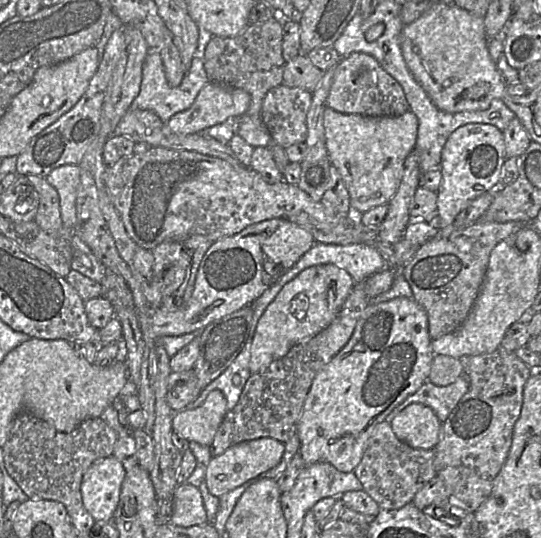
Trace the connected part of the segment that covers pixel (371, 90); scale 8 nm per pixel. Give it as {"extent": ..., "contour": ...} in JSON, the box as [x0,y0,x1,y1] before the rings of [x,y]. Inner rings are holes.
{"extent":[326,52,410,116],"contour":[[[362,52],[342,57],[336,65],[326,106],[344,114],[367,116],[398,116],[410,111],[401,85],[374,57]]]}

